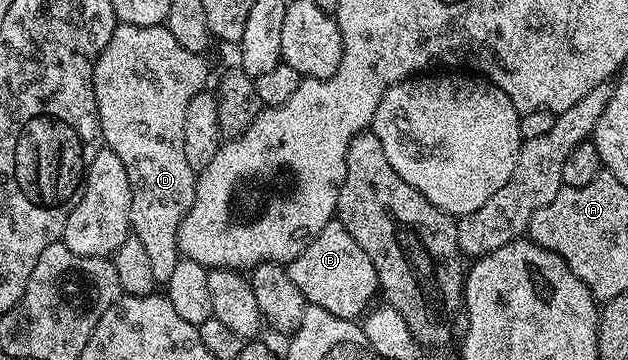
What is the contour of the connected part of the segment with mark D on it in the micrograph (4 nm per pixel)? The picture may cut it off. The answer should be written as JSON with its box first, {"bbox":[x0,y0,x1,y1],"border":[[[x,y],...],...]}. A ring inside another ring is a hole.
{"bbox":[93,23,209,283],"border":[[[119,23],[93,68],[99,137],[104,148],[115,151],[115,155],[123,159],[123,167],[127,167],[127,179],[131,183],[129,227],[132,236],[143,243],[158,283],[171,279],[175,263],[182,258],[179,227],[187,211],[191,211],[191,203],[195,203],[197,173],[187,163],[187,155],[183,155],[183,118],[187,116],[187,103],[206,88],[209,65],[205,59],[200,53],[179,47],[175,35],[164,25],[135,27]]]}

